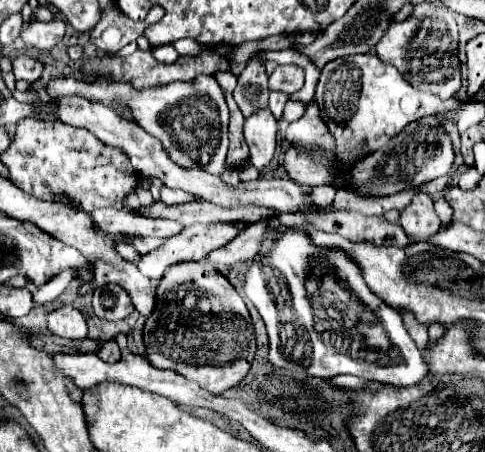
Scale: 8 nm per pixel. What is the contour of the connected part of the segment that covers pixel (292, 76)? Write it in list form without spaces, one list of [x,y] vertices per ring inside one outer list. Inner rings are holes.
[[[278,65],[270,77],[272,83],[276,81],[276,83],[300,83],[300,87],[304,85],[304,71],[294,65]]]

